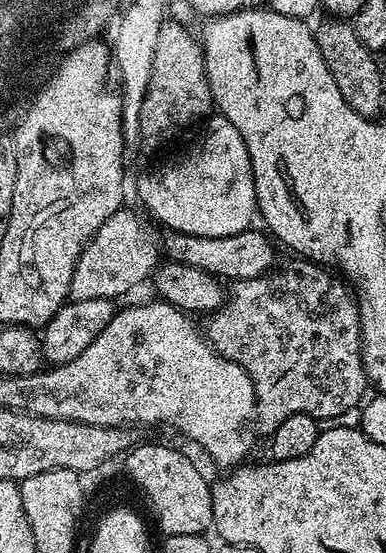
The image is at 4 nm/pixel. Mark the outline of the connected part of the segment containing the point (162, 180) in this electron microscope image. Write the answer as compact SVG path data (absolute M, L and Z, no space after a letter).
M211 114L204 126L206 128L203 129L202 136L179 159L164 164L159 171L150 171L139 177L138 199L146 206L145 214L159 219L163 228L196 237L228 237L232 233L247 230L253 224L250 222L256 219L258 198L254 188L252 161L248 157L244 137L240 137L236 125L232 125L228 117Z

